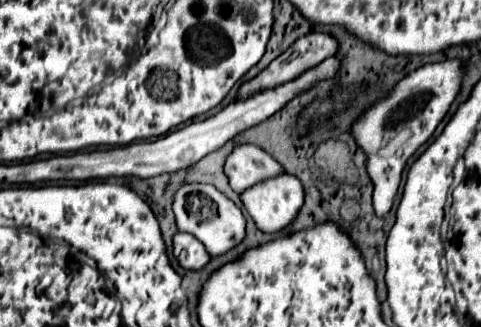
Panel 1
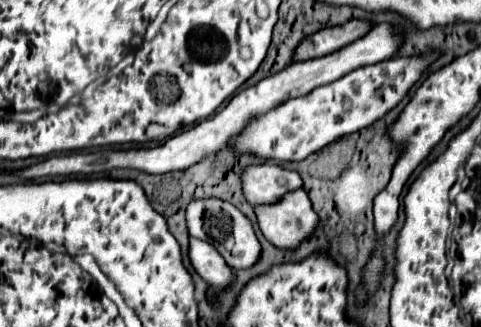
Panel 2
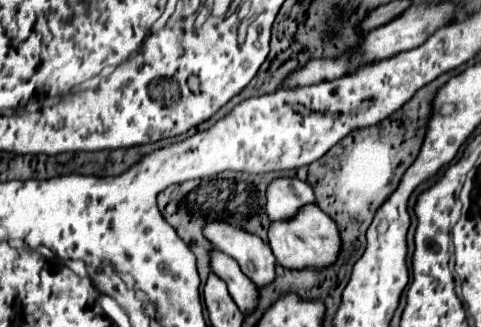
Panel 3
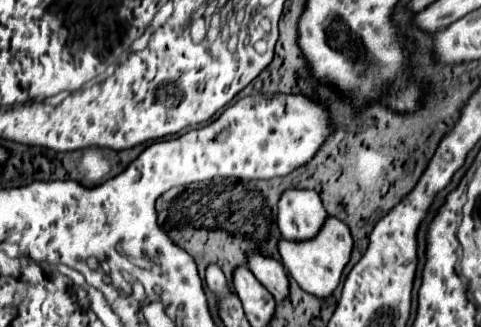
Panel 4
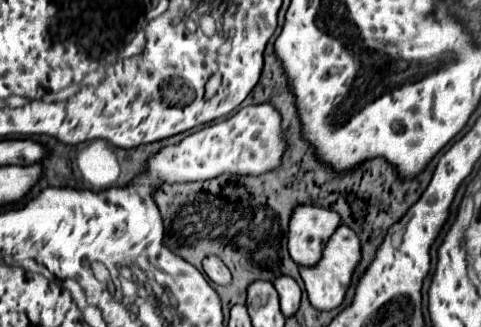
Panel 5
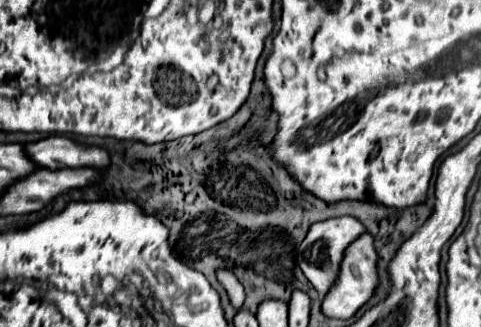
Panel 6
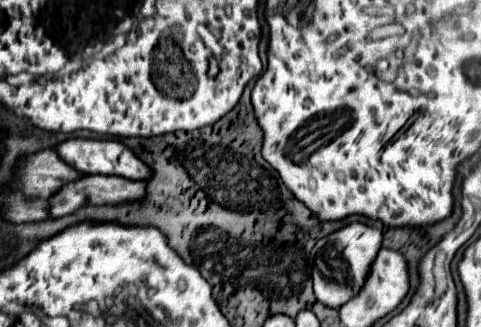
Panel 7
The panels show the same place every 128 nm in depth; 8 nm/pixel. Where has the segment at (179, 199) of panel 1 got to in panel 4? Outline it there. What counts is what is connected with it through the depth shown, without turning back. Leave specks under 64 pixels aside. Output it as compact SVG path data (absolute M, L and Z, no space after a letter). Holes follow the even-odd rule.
M248 254L248 268L268 288L276 302L288 298L288 274L278 260L272 260L262 254Z

